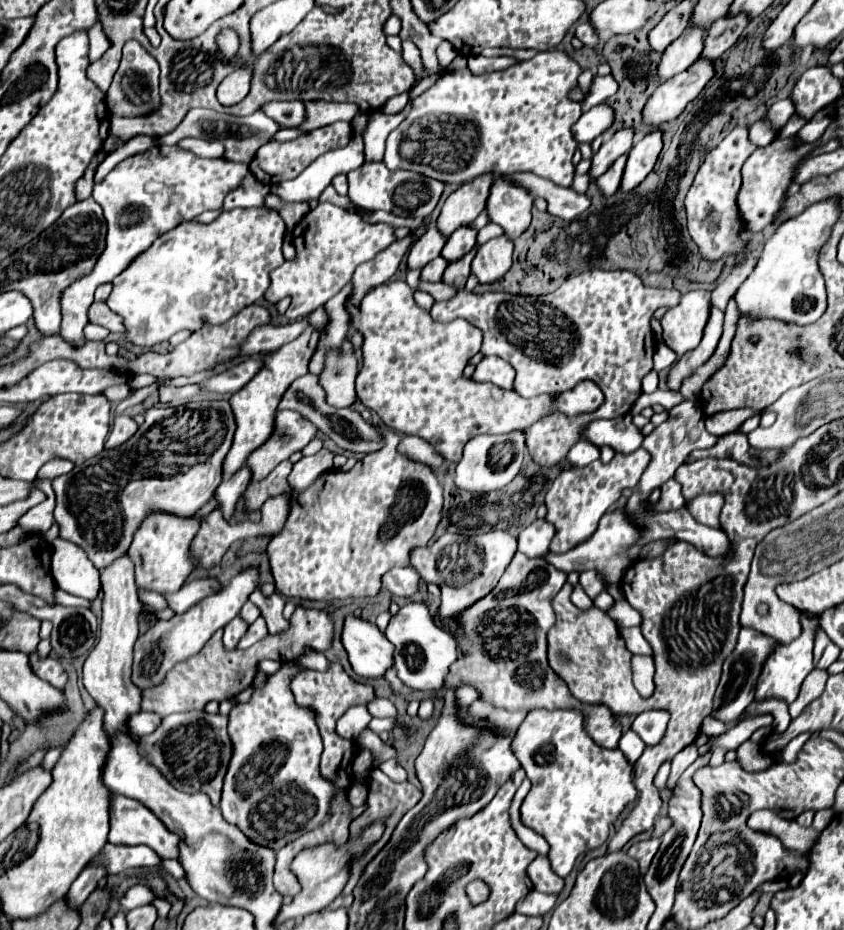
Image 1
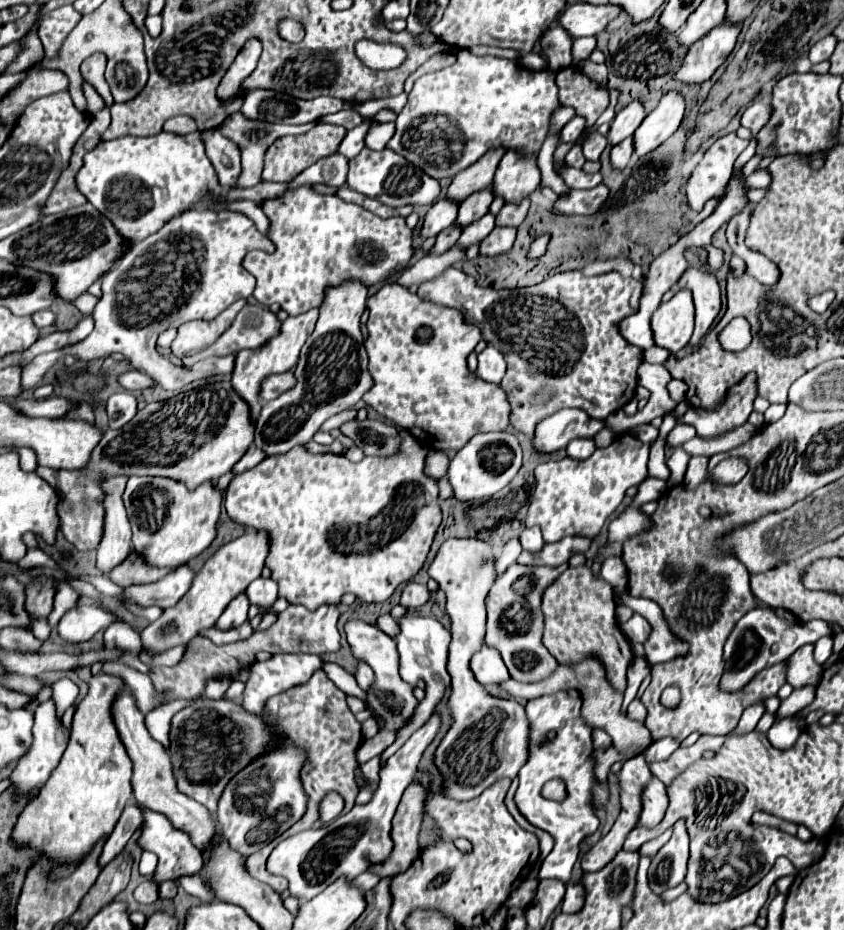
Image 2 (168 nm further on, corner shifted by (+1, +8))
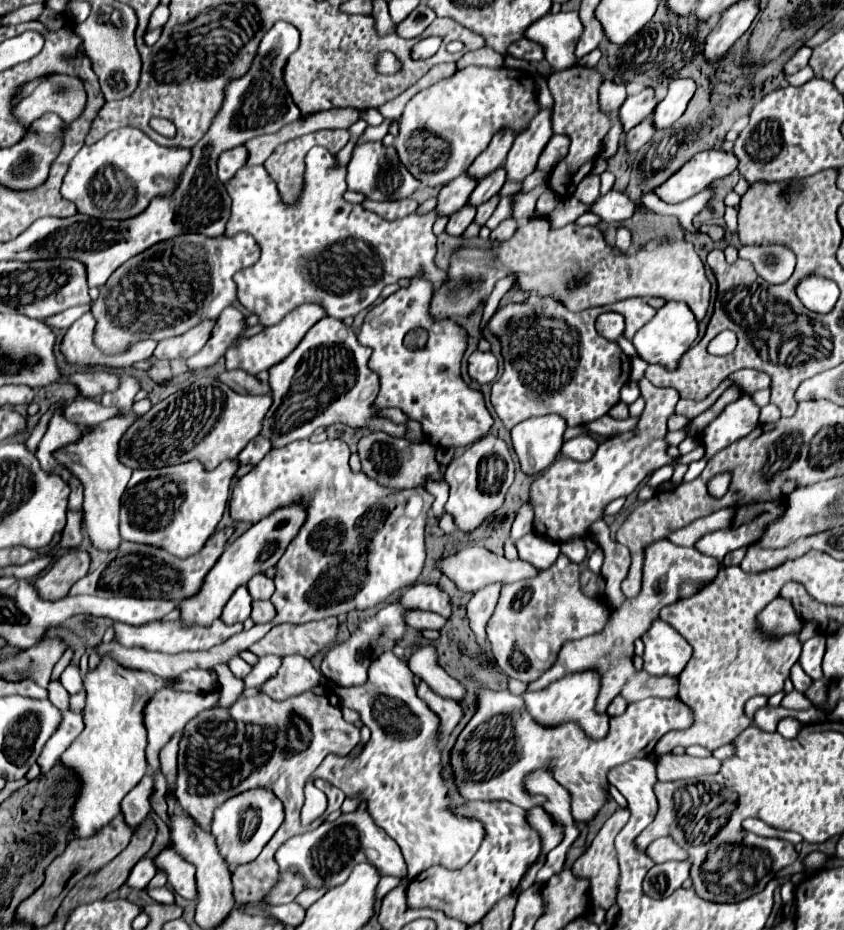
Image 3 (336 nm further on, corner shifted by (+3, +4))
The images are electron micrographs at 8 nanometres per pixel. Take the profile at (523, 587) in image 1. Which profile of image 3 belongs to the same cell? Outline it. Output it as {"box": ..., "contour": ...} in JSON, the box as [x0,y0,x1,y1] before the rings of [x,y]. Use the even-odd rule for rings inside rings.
{"box":[486,553,610,683],"contour":[[[560,553],[554,565],[540,571],[534,579],[516,581],[502,587],[500,601],[492,619],[488,621],[486,633],[496,663],[508,677],[524,683],[536,681],[546,669],[552,667],[564,641],[580,639],[604,629],[610,609],[580,591],[578,579],[582,569],[584,565],[576,565]]]}

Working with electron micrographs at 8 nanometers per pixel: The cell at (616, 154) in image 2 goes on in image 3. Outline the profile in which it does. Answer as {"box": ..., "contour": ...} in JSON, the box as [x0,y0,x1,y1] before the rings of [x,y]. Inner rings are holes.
{"box":[624,117,654,151],"contour":[[[646,117],[640,125],[636,125],[626,133],[626,141],[624,141],[626,151],[638,151],[644,143],[652,139],[652,135],[654,135],[654,125],[652,125],[652,119]]]}

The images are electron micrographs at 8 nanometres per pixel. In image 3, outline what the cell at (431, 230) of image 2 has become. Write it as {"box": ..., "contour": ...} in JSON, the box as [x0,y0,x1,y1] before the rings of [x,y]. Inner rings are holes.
{"box":[436,173,476,217],"contour":[[[466,173],[456,177],[456,181],[444,185],[440,189],[440,195],[438,195],[438,205],[436,205],[436,215],[442,217],[442,215],[452,215],[456,213],[456,209],[460,209],[462,205],[466,205],[470,193],[474,191],[476,187],[476,181],[472,177],[468,177]]]}

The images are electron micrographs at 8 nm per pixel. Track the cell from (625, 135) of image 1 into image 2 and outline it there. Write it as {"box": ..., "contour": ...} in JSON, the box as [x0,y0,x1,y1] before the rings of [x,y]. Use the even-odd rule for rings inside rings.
{"box":[610,101,646,145],"contour":[[[632,101],[630,105],[622,107],[616,113],[612,127],[610,127],[610,145],[616,145],[622,139],[630,137],[638,129],[638,125],[642,123],[644,117],[646,117],[646,109],[644,109],[642,101]]]}

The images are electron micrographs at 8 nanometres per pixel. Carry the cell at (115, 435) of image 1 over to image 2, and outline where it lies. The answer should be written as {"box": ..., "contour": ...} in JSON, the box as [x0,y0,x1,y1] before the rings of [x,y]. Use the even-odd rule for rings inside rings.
{"box":[106,391,136,429],"contour":[[[128,391],[110,395],[106,399],[106,415],[110,421],[110,429],[120,429],[136,415],[136,397]]]}

